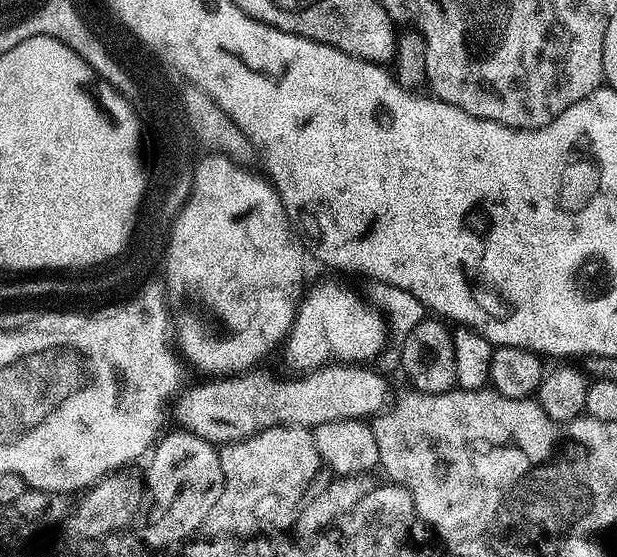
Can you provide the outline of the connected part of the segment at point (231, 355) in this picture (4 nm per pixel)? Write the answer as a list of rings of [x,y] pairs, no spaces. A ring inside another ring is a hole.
[[[229,156],[205,157],[195,165],[192,192],[168,233],[162,268],[168,271],[167,299],[174,308],[176,303],[177,310],[192,323],[177,328],[175,325],[174,340],[179,355],[198,371],[205,372],[205,377],[223,378],[255,369],[263,356],[287,341],[302,299],[300,283],[304,280],[306,244],[286,214],[275,187],[263,175],[255,176]]]

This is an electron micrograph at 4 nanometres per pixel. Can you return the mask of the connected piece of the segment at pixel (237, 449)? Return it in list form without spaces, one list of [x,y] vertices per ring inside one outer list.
[[[283,424],[280,428],[262,430],[245,440],[223,445],[219,453],[224,489],[222,498],[216,503],[216,512],[224,519],[229,537],[260,538],[265,534],[284,534],[287,528],[297,527],[300,514],[313,491],[312,483],[322,472],[320,455],[309,429],[300,428],[297,424]]]

